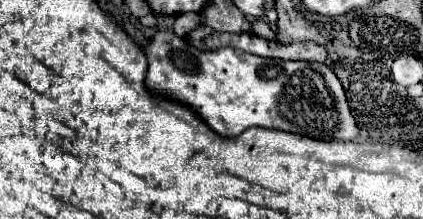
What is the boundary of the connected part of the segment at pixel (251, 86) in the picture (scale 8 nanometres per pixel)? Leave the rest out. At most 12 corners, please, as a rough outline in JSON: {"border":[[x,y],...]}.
{"border":[[173,32],[145,48],[149,90],[221,136],[251,126],[357,140],[321,62]]}

